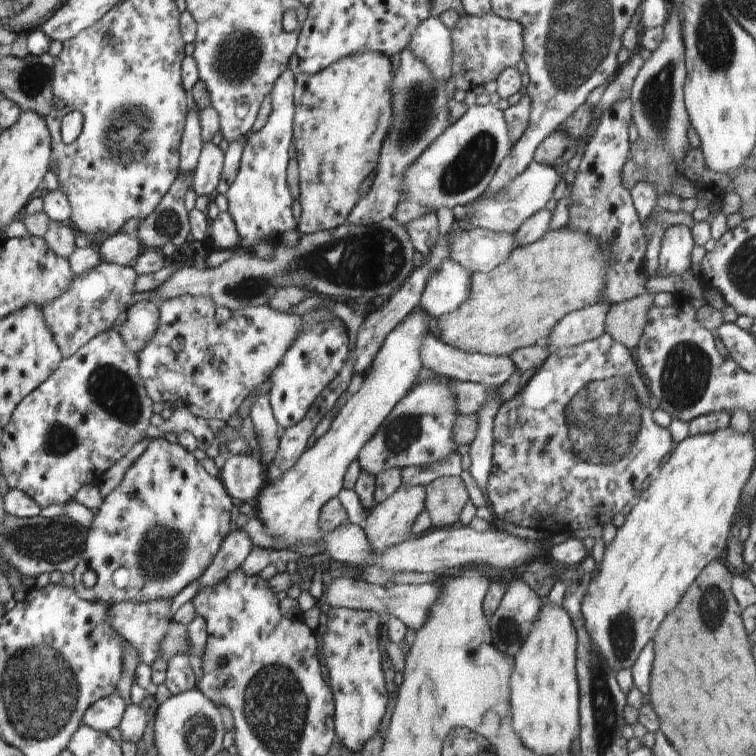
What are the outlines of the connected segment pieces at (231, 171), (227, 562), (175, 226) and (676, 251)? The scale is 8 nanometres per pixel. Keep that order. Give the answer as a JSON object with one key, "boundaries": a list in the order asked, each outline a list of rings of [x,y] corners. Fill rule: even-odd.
{"boundaries":[[[[242,137],[240,139],[233,140],[229,144],[228,150],[225,153],[220,182],[218,182],[218,186],[215,190],[215,203],[217,204],[220,213],[224,213],[227,210],[228,203],[225,198],[225,194],[230,188],[232,182],[235,181],[236,175],[238,174],[245,140],[246,138]]],[[[237,528],[234,532],[226,535],[216,556],[214,556],[214,560],[199,578],[199,591],[218,584],[232,571],[238,569],[251,553],[252,547],[252,541],[241,528]]],[[[193,172],[178,178],[172,183],[169,191],[162,197],[161,203],[142,221],[135,236],[144,249],[161,249],[165,244],[173,244],[180,250],[186,244],[190,233],[188,211],[183,203],[184,193],[191,187]]],[[[669,226],[661,240],[658,275],[681,275],[692,265],[690,253],[694,244],[691,229],[687,226]]]]}

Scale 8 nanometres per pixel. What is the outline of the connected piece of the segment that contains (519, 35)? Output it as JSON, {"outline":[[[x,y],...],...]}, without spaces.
{"outline":[[[492,12],[480,16],[465,13],[458,17],[454,27],[450,29],[453,53],[452,62],[455,88],[471,92],[474,87],[485,85],[486,82],[497,80],[498,75],[508,67],[516,67],[523,53],[523,28],[514,19],[505,19]]]}

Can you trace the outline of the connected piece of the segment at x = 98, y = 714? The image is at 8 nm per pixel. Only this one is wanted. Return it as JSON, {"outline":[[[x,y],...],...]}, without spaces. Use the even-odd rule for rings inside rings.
{"outline":[[[114,692],[110,697],[101,698],[92,704],[83,717],[82,724],[107,733],[111,728],[120,724],[127,704],[122,697]]]}

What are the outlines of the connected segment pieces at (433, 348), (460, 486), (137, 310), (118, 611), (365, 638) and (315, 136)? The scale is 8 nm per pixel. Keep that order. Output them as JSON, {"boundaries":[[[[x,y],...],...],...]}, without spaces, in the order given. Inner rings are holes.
{"boundaries":[[[[428,332],[427,336],[423,338],[419,353],[423,366],[433,370],[436,376],[482,383],[487,388],[499,388],[517,368],[510,357],[467,353],[444,344],[432,332]]],[[[440,477],[425,486],[425,509],[431,523],[438,529],[457,526],[462,509],[469,500],[468,491],[460,477]]],[[[142,300],[126,310],[127,318],[118,327],[126,346],[138,356],[159,325],[159,308],[150,300]]],[[[172,600],[147,603],[122,601],[111,606],[111,626],[137,648],[140,662],[149,667],[159,656],[160,641],[165,639],[167,628],[171,625],[172,620],[168,620],[167,615]]],[[[330,607],[328,612],[323,615],[323,621],[326,625],[326,632],[322,637],[322,664],[328,668],[330,676],[330,686],[334,701],[334,730],[336,738],[342,742],[353,753],[358,754],[367,743],[382,728],[380,722],[386,714],[388,708],[389,693],[386,691],[384,681],[384,672],[382,671],[382,654],[378,647],[380,642],[380,623],[379,614],[375,611],[361,611],[345,607]]],[[[366,51],[354,53],[344,58],[339,58],[336,62],[328,65],[320,73],[306,75],[301,68],[294,70],[295,89],[293,92],[295,115],[293,116],[293,137],[296,151],[296,160],[299,170],[299,201],[301,202],[302,212],[300,221],[297,223],[296,230],[301,235],[309,235],[313,232],[334,230],[338,226],[346,223],[348,213],[356,206],[361,195],[358,193],[360,184],[377,167],[381,146],[386,142],[387,134],[393,125],[393,73],[390,59],[382,53],[376,51]]]]}

